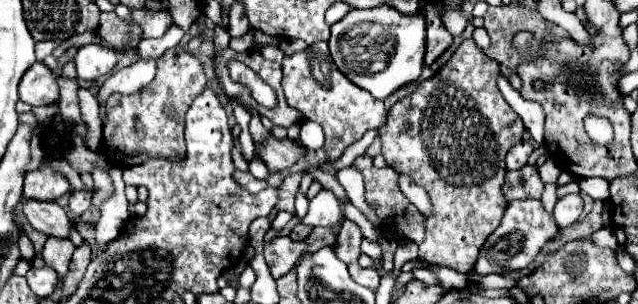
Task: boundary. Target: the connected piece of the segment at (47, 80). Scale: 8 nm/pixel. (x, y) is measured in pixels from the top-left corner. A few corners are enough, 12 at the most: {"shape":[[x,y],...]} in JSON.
{"shape":[[42,62],[28,68],[20,100],[30,106],[56,104],[58,84]]}

